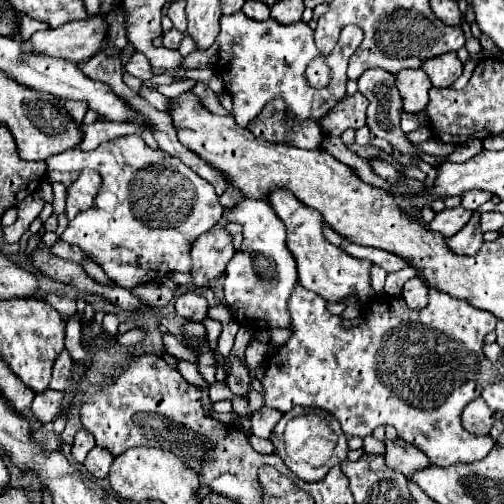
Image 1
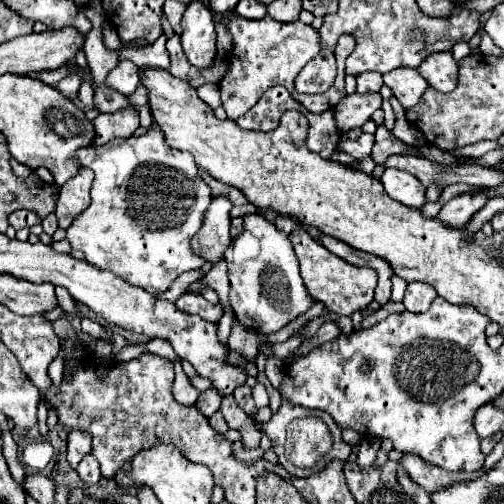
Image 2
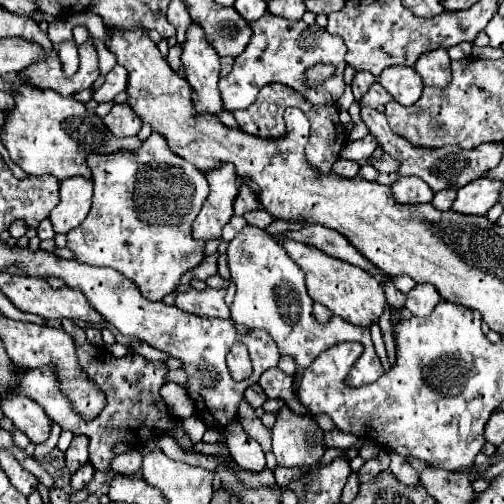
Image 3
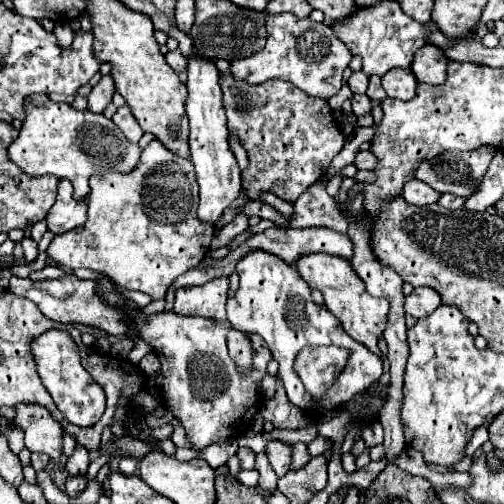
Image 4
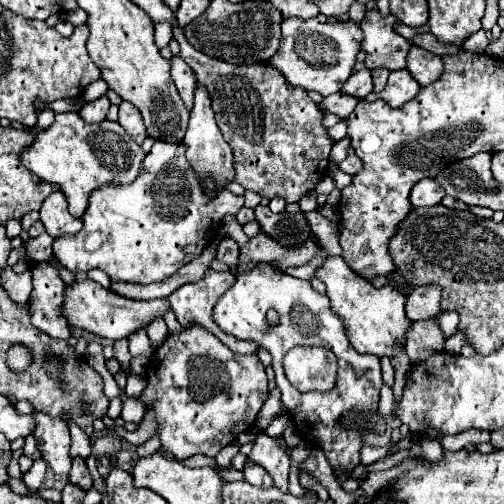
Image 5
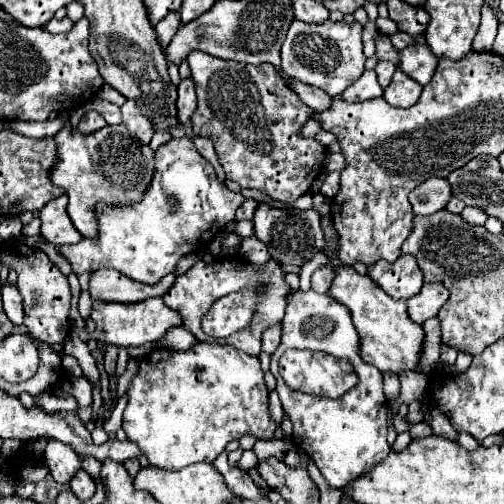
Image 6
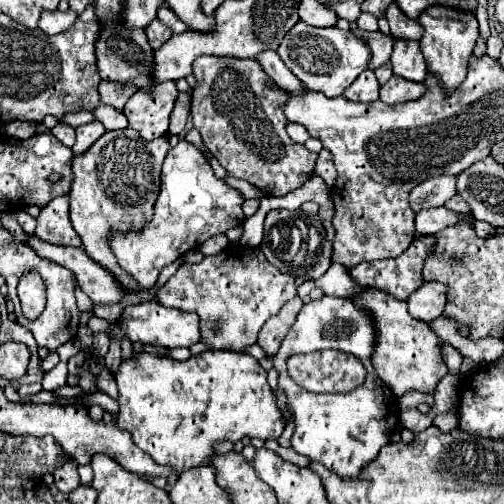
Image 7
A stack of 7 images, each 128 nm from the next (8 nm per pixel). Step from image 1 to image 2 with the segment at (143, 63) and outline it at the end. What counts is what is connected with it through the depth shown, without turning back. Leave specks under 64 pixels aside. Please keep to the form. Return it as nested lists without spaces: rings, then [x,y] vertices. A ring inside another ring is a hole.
[[[122,60],[106,78],[106,84],[110,88],[116,88],[118,92],[130,96],[134,94],[136,86],[140,84],[140,76],[138,76],[138,66],[132,60]]]

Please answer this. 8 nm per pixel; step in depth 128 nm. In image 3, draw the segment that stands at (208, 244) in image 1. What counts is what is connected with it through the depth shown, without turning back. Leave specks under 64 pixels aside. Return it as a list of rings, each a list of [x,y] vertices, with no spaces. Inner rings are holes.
[[[222,164],[212,172],[206,172],[210,184],[210,196],[194,220],[192,238],[210,242],[222,236],[222,228],[230,222],[234,210],[234,198],[238,192],[238,180],[232,164]]]

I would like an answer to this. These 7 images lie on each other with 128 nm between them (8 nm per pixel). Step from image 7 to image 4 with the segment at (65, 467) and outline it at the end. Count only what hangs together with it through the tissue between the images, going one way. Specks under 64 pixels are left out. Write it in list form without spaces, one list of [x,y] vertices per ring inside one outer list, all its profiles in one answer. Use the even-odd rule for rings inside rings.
[[[18,404],[14,424],[24,430],[26,448],[30,452],[44,452],[52,460],[60,460],[62,456],[62,428],[52,420],[50,412],[44,406],[36,404]]]

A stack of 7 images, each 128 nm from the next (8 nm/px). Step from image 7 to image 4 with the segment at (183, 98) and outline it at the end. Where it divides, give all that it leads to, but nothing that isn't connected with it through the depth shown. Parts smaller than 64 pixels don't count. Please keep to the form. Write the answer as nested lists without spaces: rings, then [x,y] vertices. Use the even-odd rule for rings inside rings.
[[[174,50],[174,52],[168,52],[166,54],[166,62],[172,66],[172,70],[178,74],[178,78],[184,82],[184,76],[186,76],[186,58],[180,50]]]

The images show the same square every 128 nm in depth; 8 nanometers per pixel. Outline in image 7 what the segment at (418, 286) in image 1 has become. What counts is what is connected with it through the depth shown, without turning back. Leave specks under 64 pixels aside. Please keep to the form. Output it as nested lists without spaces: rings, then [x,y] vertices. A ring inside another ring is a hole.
[[[424,282],[408,298],[410,316],[422,322],[432,322],[434,318],[442,316],[444,306],[446,306],[446,292],[448,288],[440,282]]]

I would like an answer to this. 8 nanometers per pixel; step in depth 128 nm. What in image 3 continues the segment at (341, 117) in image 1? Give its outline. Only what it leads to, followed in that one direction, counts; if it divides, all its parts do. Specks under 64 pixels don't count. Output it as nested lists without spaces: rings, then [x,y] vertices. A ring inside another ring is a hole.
[[[374,82],[372,88],[358,100],[358,104],[378,108],[378,106],[386,106],[390,100],[392,100],[392,96],[388,96],[388,92],[378,82]]]

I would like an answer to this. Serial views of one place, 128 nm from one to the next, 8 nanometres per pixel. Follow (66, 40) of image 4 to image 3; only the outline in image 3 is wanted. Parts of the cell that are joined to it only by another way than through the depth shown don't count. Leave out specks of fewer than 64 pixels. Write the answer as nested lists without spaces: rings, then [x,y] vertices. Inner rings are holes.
[[[62,42],[62,44],[56,46],[56,52],[58,52],[58,56],[60,56],[64,74],[66,74],[66,76],[74,76],[74,74],[78,72],[78,66],[80,66],[76,44],[74,44],[74,42]]]

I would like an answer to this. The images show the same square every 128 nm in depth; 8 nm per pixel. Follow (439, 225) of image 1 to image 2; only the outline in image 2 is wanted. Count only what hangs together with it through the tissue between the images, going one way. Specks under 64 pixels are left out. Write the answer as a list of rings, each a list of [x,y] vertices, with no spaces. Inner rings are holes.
[[[478,192],[462,194],[462,196],[446,202],[436,218],[448,228],[464,228],[464,224],[472,218],[472,214],[476,214],[484,204],[486,204],[484,194],[478,194]]]

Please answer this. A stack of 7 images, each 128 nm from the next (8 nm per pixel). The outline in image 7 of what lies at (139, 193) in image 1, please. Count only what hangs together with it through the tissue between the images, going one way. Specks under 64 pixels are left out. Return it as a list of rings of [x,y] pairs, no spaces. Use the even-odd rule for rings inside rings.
[[[182,138],[164,158],[162,190],[150,222],[138,232],[112,232],[110,248],[118,258],[120,268],[130,274],[140,288],[154,288],[160,270],[166,264],[184,256],[188,250],[200,248],[210,236],[240,226],[244,222],[242,202],[242,194],[230,188],[224,180],[218,180],[204,154]]]

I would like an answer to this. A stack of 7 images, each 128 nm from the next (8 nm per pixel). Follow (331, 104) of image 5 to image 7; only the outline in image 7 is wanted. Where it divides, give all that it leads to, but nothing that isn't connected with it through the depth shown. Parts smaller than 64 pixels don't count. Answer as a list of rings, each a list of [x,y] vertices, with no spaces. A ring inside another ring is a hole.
[[[272,50],[272,52],[262,52],[258,56],[258,62],[262,64],[262,68],[266,70],[266,74],[284,90],[292,92],[292,94],[304,94],[306,92],[306,86],[296,78],[292,76],[292,72],[284,66],[284,62],[280,60],[280,56]]]

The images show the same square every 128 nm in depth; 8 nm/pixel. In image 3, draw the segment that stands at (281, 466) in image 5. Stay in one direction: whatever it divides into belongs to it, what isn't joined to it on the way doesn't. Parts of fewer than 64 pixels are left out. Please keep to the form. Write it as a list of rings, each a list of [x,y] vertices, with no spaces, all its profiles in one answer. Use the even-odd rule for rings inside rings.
[[[282,406],[282,410],[276,416],[276,424],[272,428],[272,452],[276,456],[278,466],[286,468],[314,468],[320,464],[324,452],[328,446],[324,444],[324,432],[320,432],[318,422],[312,416],[302,416],[290,410],[290,406]],[[308,442],[314,442],[314,448],[308,450]]]

